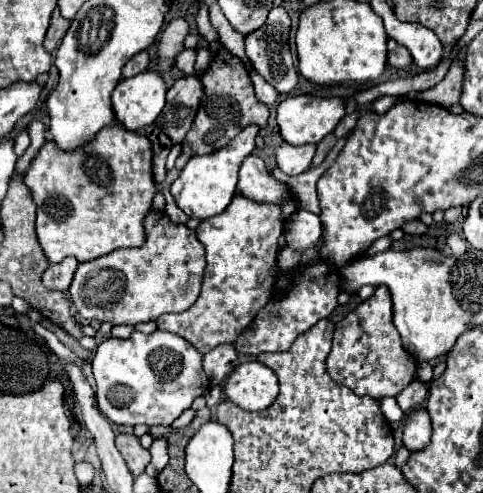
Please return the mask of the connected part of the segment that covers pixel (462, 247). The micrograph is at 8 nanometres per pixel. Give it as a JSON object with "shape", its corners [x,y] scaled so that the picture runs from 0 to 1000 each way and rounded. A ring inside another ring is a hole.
{"shape":[[[934,475],[934,479],[925,483],[925,499],[934,503],[938,519],[954,519],[954,515],[967,511],[967,491],[963,491],[950,475]]]}

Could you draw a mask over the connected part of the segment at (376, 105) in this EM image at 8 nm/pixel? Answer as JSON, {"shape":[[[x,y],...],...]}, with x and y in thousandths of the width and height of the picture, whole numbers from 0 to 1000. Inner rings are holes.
{"shape":[[[791,195],[770,209],[768,223],[772,223],[772,227],[781,227],[783,231],[795,231],[824,205],[824,201],[824,197],[816,195]]]}

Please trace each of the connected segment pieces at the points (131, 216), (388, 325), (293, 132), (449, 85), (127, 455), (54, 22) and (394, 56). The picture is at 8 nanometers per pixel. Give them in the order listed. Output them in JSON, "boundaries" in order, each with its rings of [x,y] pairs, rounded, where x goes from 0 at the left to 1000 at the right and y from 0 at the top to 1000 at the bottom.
{"boundaries":[[[[234,252],[164,308],[122,308],[114,292],[97,288],[48,365],[77,414],[77,483],[101,531],[139,519],[184,531],[242,503],[300,495],[296,446],[325,394],[304,276]]],[[[785,580],[764,609],[743,617],[694,661],[689,706],[677,722],[677,759],[739,803],[789,811],[797,803],[822,803],[859,767],[859,755],[859,726],[834,710],[826,673],[814,657],[810,596],[797,580]]],[[[598,195],[573,215],[573,252],[586,284],[607,296],[656,292],[677,272],[685,272],[698,247],[714,235],[714,203],[710,199],[660,199],[660,195]]],[[[946,110],[934,122],[934,138],[921,150],[921,158],[905,174],[872,187],[867,203],[884,207],[884,211],[905,211],[905,215],[930,219],[934,211],[954,203],[954,187],[959,187],[959,118],[954,118],[954,110]]],[[[259,876],[246,880],[242,884],[242,913],[259,929],[263,949],[271,953],[275,966],[288,966],[300,953],[300,945],[308,941],[308,933],[313,933],[308,913],[300,913],[288,901],[288,888],[280,880],[259,880]]],[[[114,16],[114,20],[110,20],[110,32],[106,32],[106,53],[101,53],[101,61],[97,61],[93,89],[89,89],[89,93],[97,97],[97,105],[110,105],[110,101],[122,93],[122,85],[130,81],[143,49],[147,49],[147,45],[135,41],[135,37],[122,28],[122,16]]],[[[822,97],[822,101],[805,105],[805,130],[814,138],[847,138],[855,130],[855,118],[839,97]]]]}

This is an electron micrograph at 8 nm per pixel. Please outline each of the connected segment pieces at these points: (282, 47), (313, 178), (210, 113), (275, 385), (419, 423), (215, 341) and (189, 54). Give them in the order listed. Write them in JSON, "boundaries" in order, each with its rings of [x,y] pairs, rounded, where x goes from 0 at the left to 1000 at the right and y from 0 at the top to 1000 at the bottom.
{"boundaries":[[[[573,12],[557,24],[553,45],[532,57],[528,65],[507,73],[507,101],[511,101],[511,118],[520,122],[524,138],[557,166],[573,178],[573,187],[602,187],[615,174],[615,142],[607,134],[607,118],[602,118],[602,101],[598,101],[598,57],[602,57],[602,37],[594,28],[594,20],[586,12]]],[[[720,272],[698,286],[663,337],[642,341],[627,353],[594,357],[573,337],[565,343],[563,353],[567,359],[576,367],[598,375],[607,391],[607,402],[615,408],[621,422],[663,436],[665,424],[654,383],[656,367],[685,333],[694,329],[702,308],[710,302],[710,296],[714,296],[718,276]]],[[[458,97],[458,105],[441,118],[433,142],[424,150],[416,150],[416,162],[424,170],[420,219],[412,219],[408,239],[379,284],[375,316],[362,329],[366,345],[379,345],[387,325],[404,312],[437,312],[437,308],[470,296],[520,247],[536,252],[540,260],[553,256],[557,219],[528,199],[524,170],[516,162],[516,146],[507,142],[503,126],[491,114],[482,114],[474,101]]],[[[532,730],[495,738],[466,779],[466,799],[503,832],[549,832],[578,799],[578,775],[561,746]]],[[[863,828],[847,836],[834,860],[834,901],[847,917],[867,917],[892,897],[892,848],[884,832]]],[[[491,389],[478,414],[453,438],[437,446],[420,446],[404,471],[429,507],[429,544],[424,544],[416,596],[408,613],[379,637],[371,633],[371,637],[329,641],[325,665],[342,673],[358,673],[391,690],[395,698],[408,702],[416,718],[429,718],[433,710],[449,706],[462,694],[487,694],[491,682],[524,653],[532,633],[557,613],[565,596],[569,560],[573,560],[569,535],[573,535],[573,511],[578,511],[578,479],[586,475],[586,418],[528,410]]],[[[404,97],[383,99],[362,120],[364,134],[385,154],[406,150],[402,132],[406,122],[408,101]]]]}

